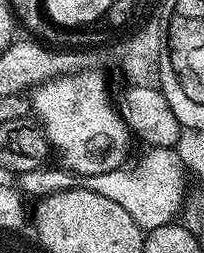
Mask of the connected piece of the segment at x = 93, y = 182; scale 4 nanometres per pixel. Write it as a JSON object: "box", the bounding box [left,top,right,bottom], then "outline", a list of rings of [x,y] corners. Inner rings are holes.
{"box":[16,147,188,232],"outline":[[[155,147],[149,150],[138,165],[126,171],[119,169],[108,173],[96,173],[95,175],[75,175],[61,166],[43,165],[31,171],[19,171],[16,175],[16,186],[23,196],[41,197],[50,194],[51,191],[67,191],[73,187],[83,187],[92,193],[100,193],[100,197],[108,197],[108,201],[116,201],[136,221],[143,232],[151,231],[157,227],[165,227],[181,212],[183,195],[188,190],[185,183],[184,168],[178,160],[177,150],[168,147]]]}

